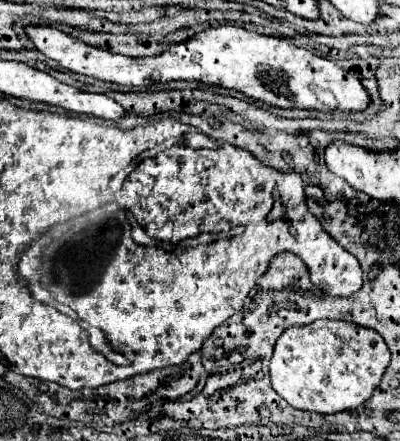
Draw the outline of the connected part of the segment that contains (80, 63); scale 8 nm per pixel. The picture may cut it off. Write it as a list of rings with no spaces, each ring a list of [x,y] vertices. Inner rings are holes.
[[[28,26],[26,32],[44,56],[56,60],[70,72],[86,74],[102,82],[114,82],[114,84],[124,84],[124,86],[148,86],[144,84],[144,58],[128,58],[128,56],[120,56],[120,54],[112,54],[112,52],[88,46],[80,42],[78,38],[72,38],[56,30],[54,26]]]

